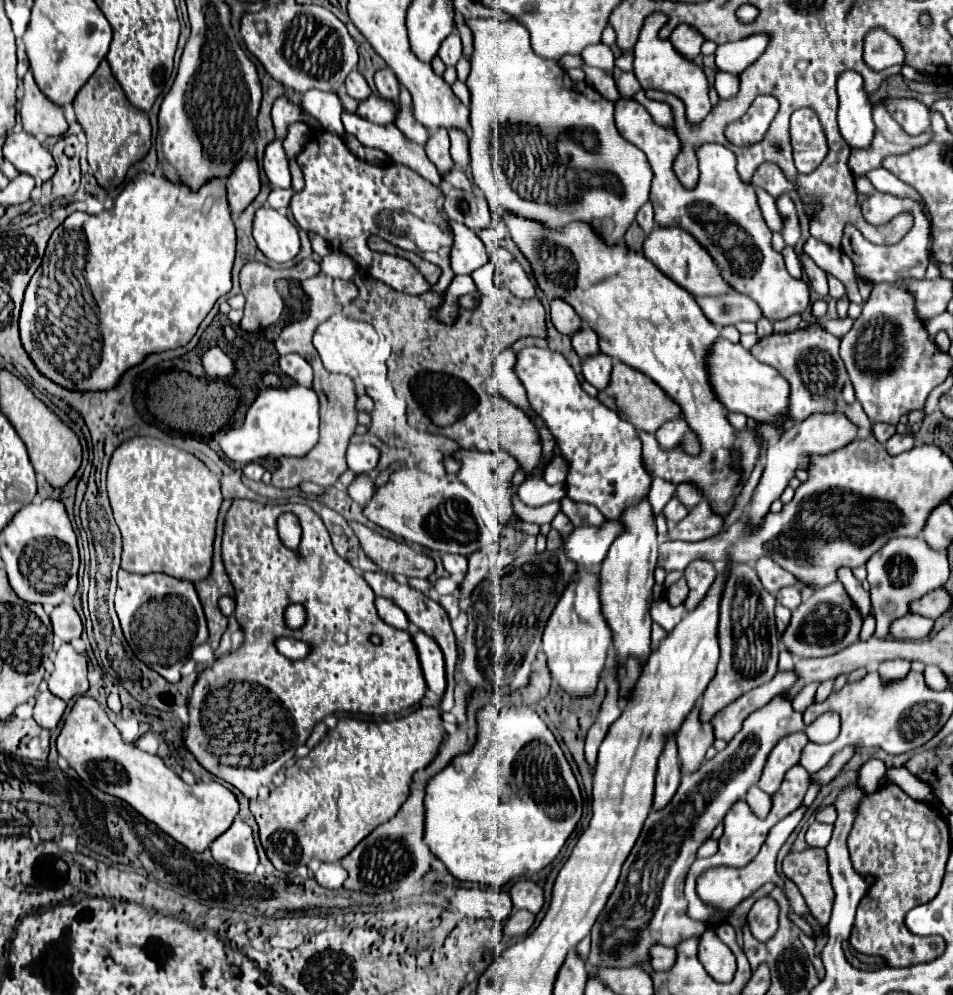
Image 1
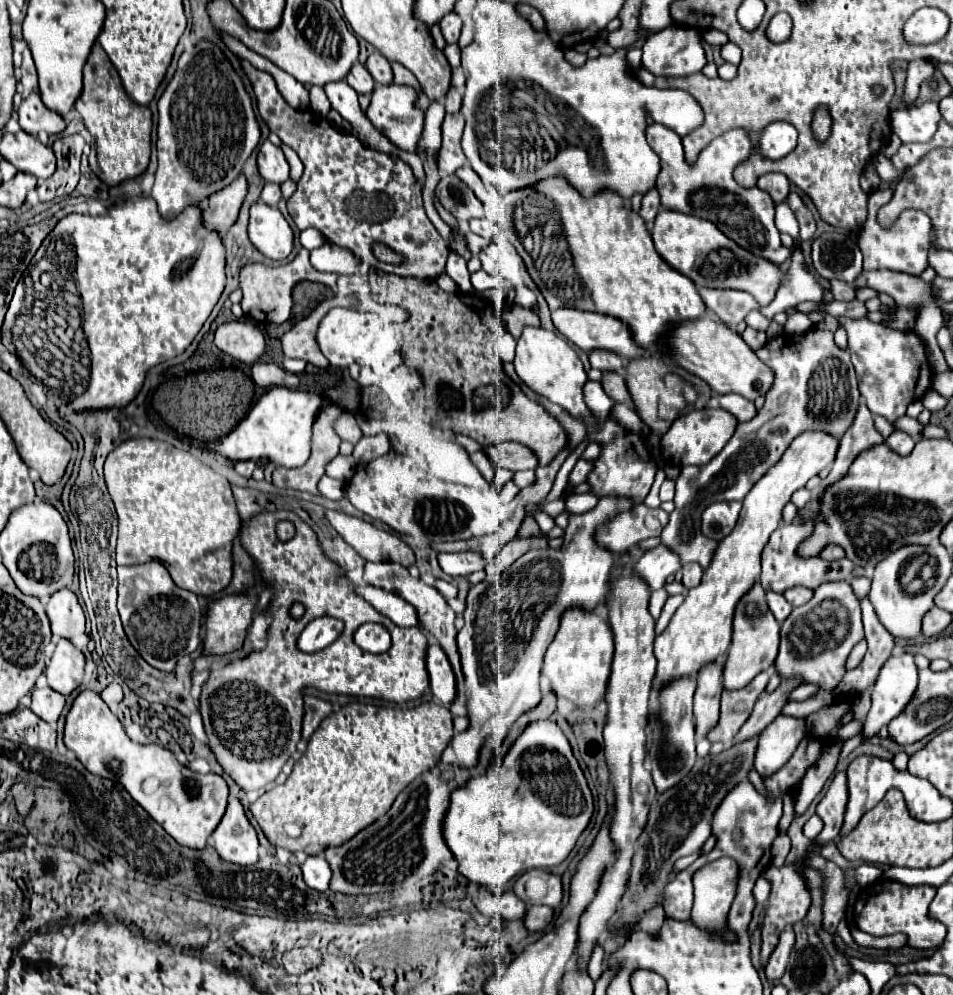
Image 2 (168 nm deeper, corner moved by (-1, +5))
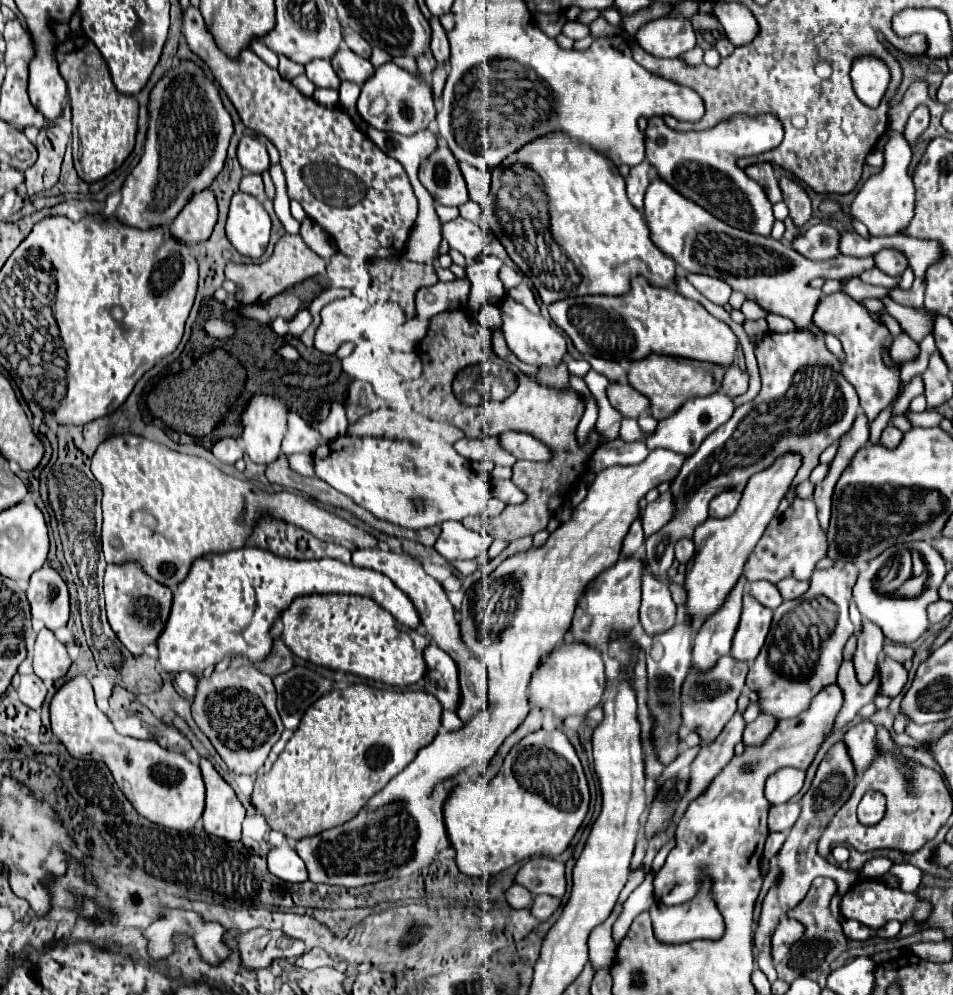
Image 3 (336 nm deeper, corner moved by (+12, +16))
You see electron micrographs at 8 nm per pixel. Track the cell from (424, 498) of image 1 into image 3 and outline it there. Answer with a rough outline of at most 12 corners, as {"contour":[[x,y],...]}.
{"contour":[[343,436],[315,474],[373,516],[421,530],[485,510],[469,466]]}

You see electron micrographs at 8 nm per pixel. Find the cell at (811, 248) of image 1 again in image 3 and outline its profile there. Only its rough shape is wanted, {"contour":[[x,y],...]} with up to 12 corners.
{"contour":[[815,224],[793,240],[809,260],[837,258],[841,234]]}

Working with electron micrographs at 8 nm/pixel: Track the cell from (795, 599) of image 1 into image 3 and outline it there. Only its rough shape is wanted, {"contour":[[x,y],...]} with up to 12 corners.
{"contour":[[785,578],[777,582],[783,600],[803,596],[809,582]]}

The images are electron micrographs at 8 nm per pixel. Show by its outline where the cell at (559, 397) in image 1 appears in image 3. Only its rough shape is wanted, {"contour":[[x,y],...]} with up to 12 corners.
{"contour":[[509,296],[503,336],[521,362],[555,368],[567,354],[563,334]]}

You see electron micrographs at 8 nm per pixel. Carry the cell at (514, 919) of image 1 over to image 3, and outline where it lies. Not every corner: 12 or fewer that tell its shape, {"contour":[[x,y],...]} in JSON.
{"contour":[[533,896],[531,916],[547,920],[559,900],[553,896]]}

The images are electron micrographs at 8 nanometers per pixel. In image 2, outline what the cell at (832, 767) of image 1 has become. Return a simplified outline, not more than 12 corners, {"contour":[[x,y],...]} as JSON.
{"contour":[[910,653],[892,655],[874,685],[864,735],[898,717],[918,685]]}

